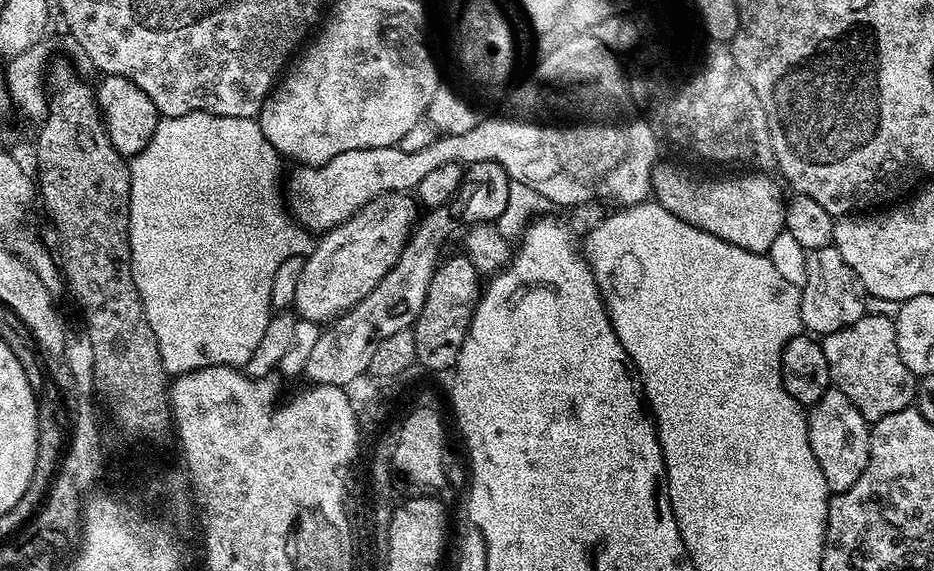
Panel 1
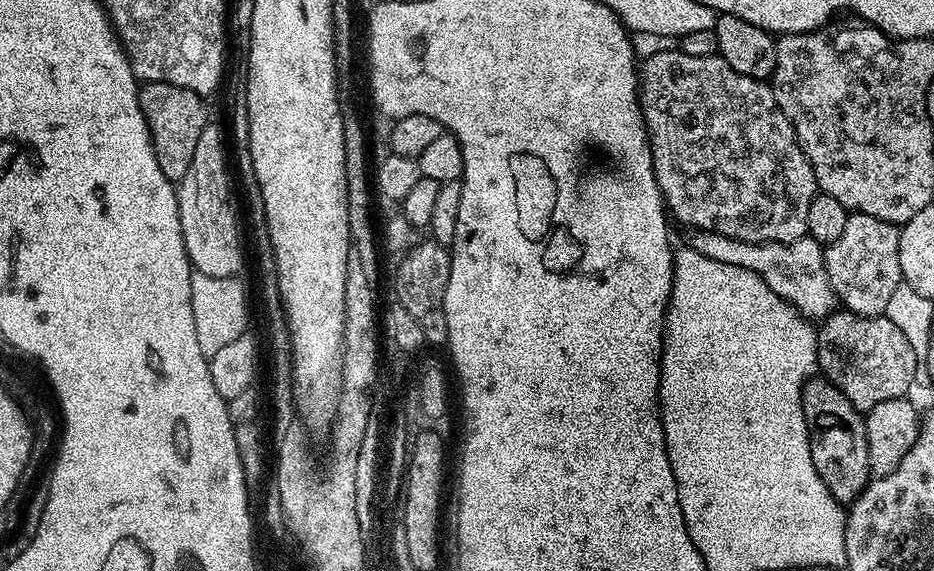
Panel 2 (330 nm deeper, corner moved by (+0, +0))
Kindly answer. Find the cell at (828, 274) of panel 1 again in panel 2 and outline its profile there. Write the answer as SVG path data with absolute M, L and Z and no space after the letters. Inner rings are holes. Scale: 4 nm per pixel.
M851 213L846 222L846 230L842 230L842 238L838 242L824 248L826 274L830 278L830 286L836 291L837 301L847 311L859 316L883 316L889 305L894 290L902 283L900 274L900 228L890 222L882 222L882 218L870 218L870 214Z

